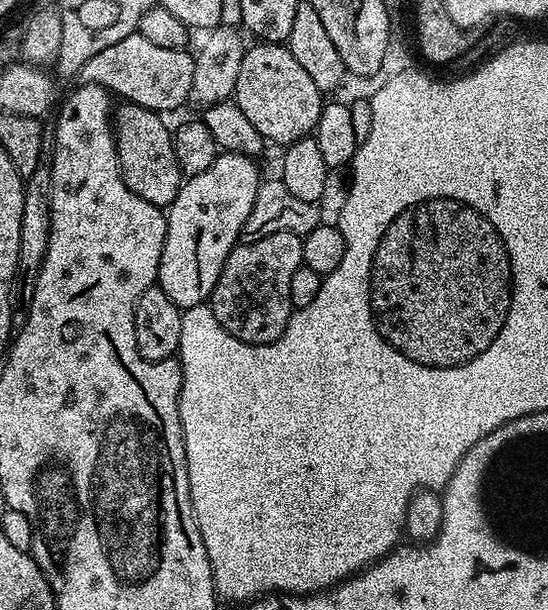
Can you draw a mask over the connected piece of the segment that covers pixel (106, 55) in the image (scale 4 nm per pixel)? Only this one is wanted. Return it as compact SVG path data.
M135 31L128 37L122 38L121 41L99 51L94 58L90 58L74 80L77 85L97 84L107 88L109 93L115 94L117 97L120 95L121 101L137 104L159 114L172 114L189 103L188 95L194 82L194 56L191 51L183 48L166 50L166 46L154 46L154 42L142 38L139 31Z

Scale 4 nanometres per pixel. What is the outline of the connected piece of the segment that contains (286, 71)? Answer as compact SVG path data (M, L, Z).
M256 42L245 51L242 58L242 67L238 69L238 86L234 93L234 102L254 122L254 130L262 134L265 141L272 140L280 146L287 146L304 137L311 137L316 130L316 123L320 117L322 107L322 94L318 86L314 86L310 74L298 66L294 54L288 52L284 44L270 44L267 42Z

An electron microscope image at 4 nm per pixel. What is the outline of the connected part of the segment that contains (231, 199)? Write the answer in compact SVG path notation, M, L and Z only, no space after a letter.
M221 151L216 160L210 162L210 167L202 170L202 174L194 174L183 181L172 204L166 208L168 229L156 279L166 298L170 298L170 302L174 302L181 310L205 303L211 297L226 258L241 239L244 223L246 218L250 218L250 210L254 210L254 198L262 183L256 163L253 157Z

